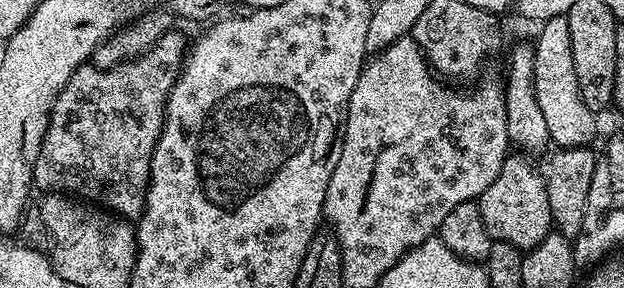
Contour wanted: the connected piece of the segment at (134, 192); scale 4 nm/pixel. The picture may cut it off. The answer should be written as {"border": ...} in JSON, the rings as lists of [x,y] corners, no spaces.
{"border":[[[179,30],[166,33],[153,48],[149,48],[142,56],[137,56],[134,60],[128,60],[125,64],[118,64],[115,68],[97,68],[95,64],[89,62],[82,65],[77,72],[72,75],[70,82],[62,90],[58,102],[52,111],[52,126],[50,131],[44,136],[42,150],[38,154],[38,162],[34,166],[32,175],[35,187],[41,188],[44,194],[71,194],[76,198],[83,198],[88,202],[95,202],[113,213],[124,218],[136,218],[144,211],[144,194],[148,190],[148,167],[152,164],[152,151],[160,137],[160,131],[164,125],[164,107],[168,104],[168,95],[174,86],[177,76],[180,74],[180,65],[186,55],[186,40]]]}

